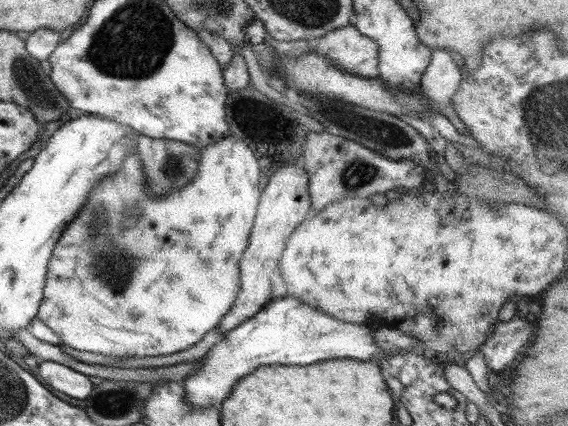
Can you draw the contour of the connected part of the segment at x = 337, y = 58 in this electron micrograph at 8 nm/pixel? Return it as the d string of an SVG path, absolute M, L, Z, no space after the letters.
M353 23L311 41L311 49L329 59L340 70L377 80L378 45L372 39L363 37Z

